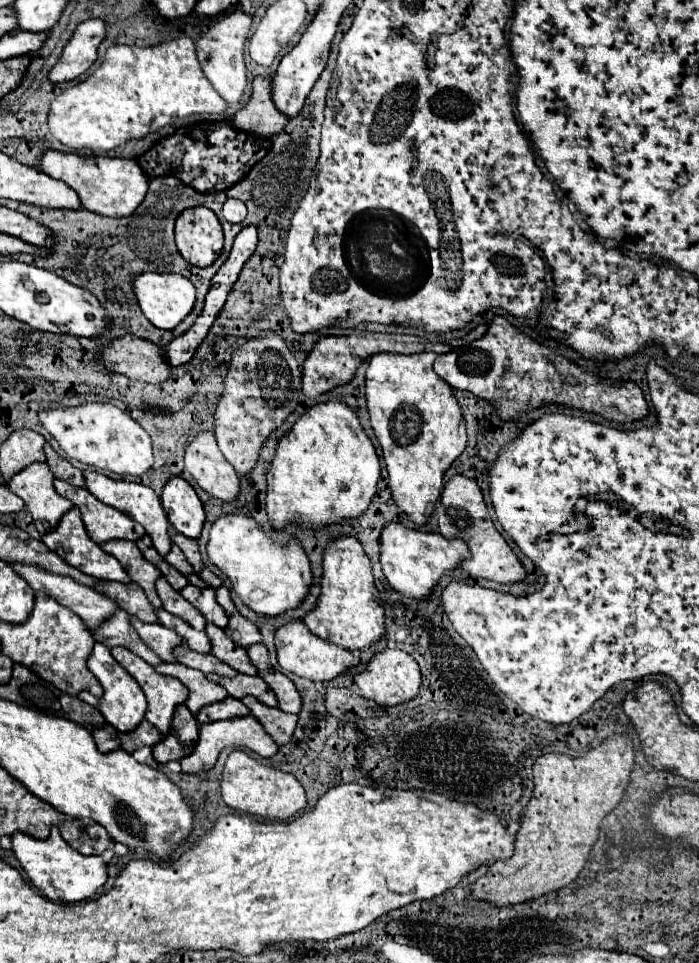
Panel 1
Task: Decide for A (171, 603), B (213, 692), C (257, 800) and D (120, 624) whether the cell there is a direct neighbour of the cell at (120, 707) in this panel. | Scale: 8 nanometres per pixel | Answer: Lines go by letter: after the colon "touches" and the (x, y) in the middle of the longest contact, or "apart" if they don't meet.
A: apart
B: apart
C: apart
D: touches (104, 644)

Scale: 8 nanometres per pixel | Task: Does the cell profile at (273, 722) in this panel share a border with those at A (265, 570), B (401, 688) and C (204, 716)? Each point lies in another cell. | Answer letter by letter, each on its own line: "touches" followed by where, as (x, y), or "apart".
A: apart
B: apart
C: touches (246, 706)

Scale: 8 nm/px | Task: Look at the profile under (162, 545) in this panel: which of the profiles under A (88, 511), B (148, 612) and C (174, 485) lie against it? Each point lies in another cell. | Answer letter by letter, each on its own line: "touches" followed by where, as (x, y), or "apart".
A: touches (116, 509)
B: apart
C: touches (164, 511)

